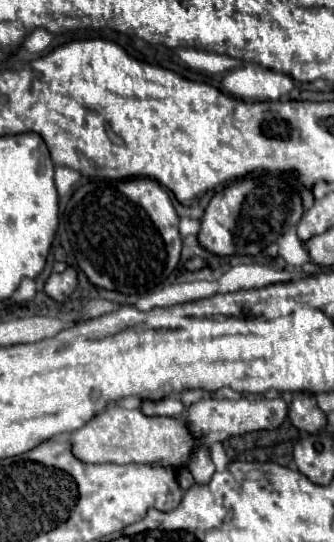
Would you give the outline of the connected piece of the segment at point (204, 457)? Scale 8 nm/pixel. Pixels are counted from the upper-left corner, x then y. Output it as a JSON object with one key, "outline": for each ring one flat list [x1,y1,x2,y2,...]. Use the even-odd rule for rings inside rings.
{"outline":[[199,448,199,450,191,456,191,460,189,460,189,464,187,464,187,470,193,474,193,478,195,478,197,484,209,482,211,476,213,476,213,472,215,472,215,466,213,466,213,462,211,462,209,450]]}

